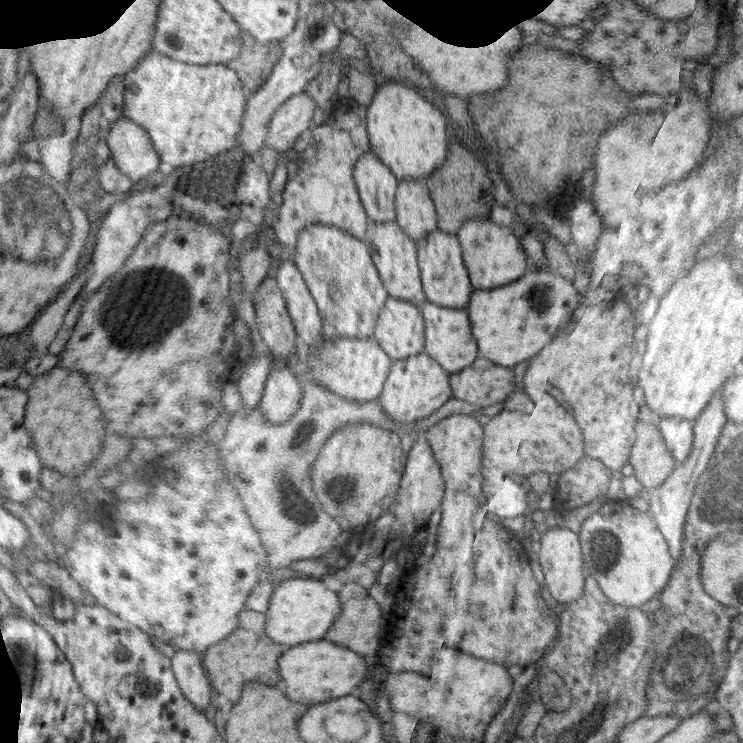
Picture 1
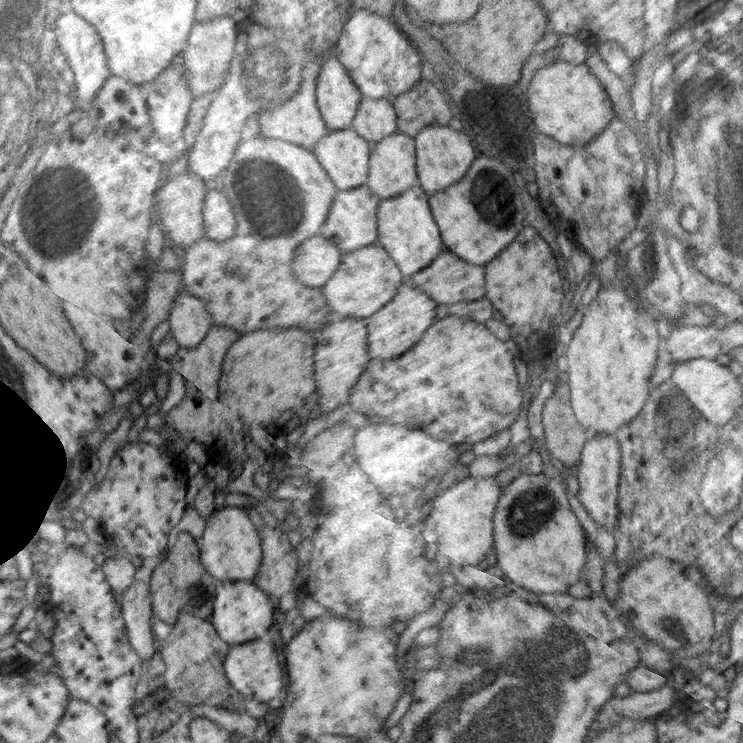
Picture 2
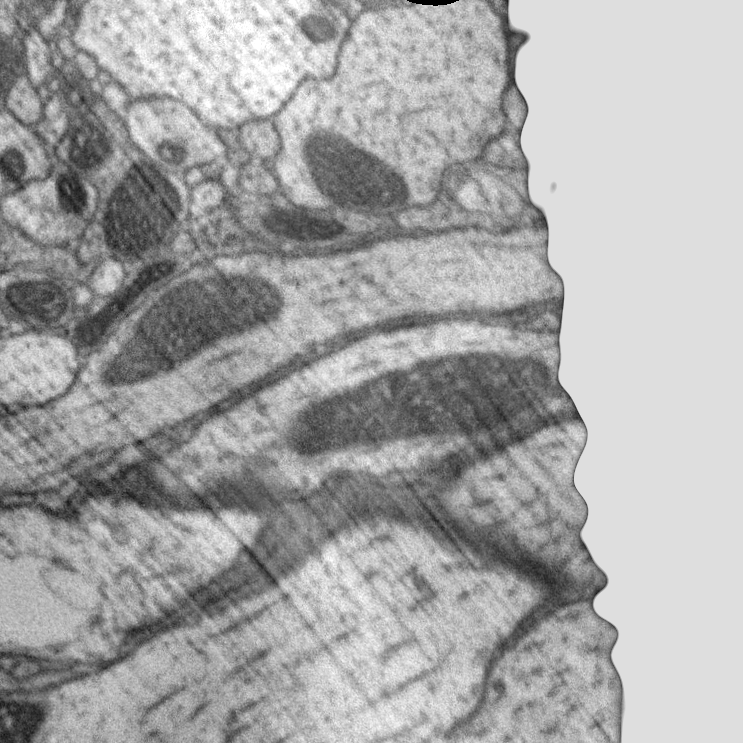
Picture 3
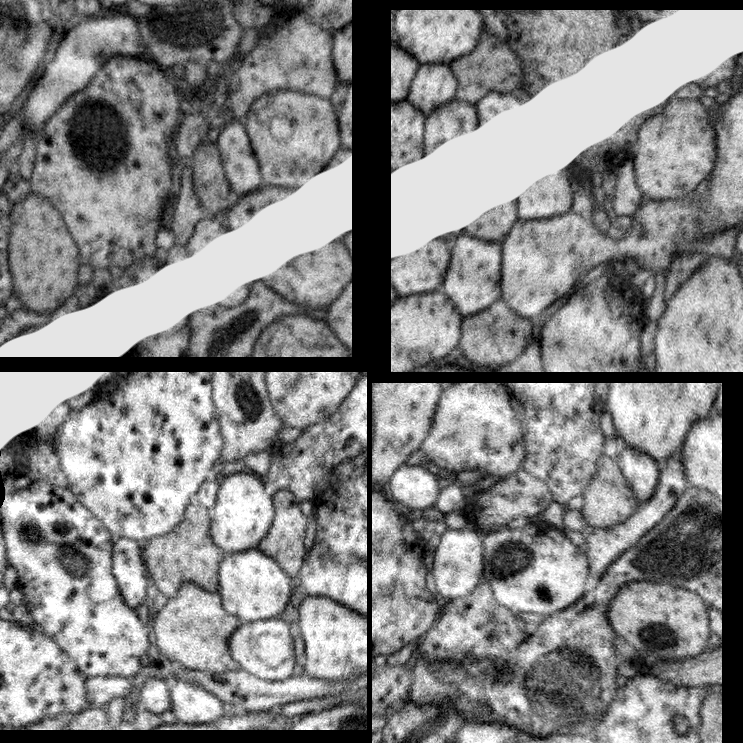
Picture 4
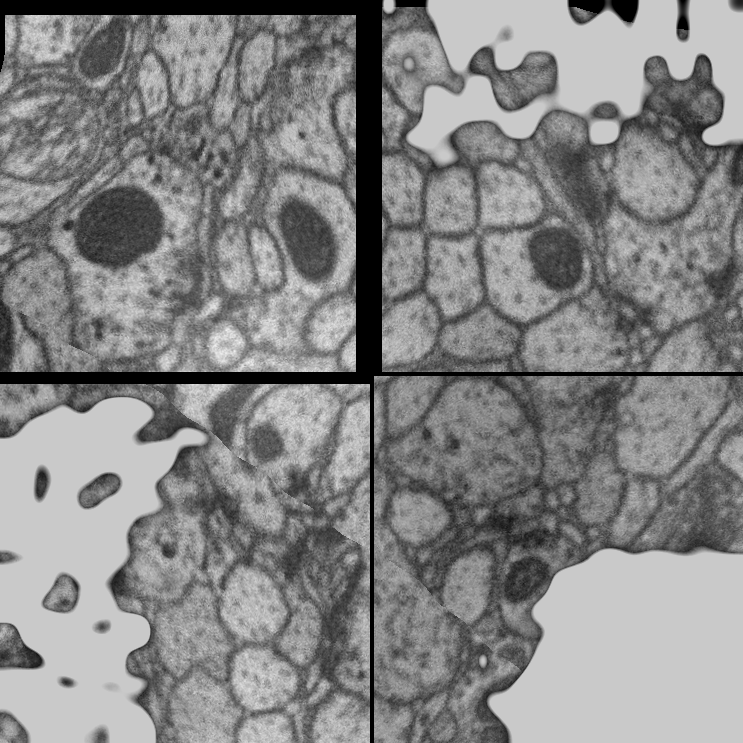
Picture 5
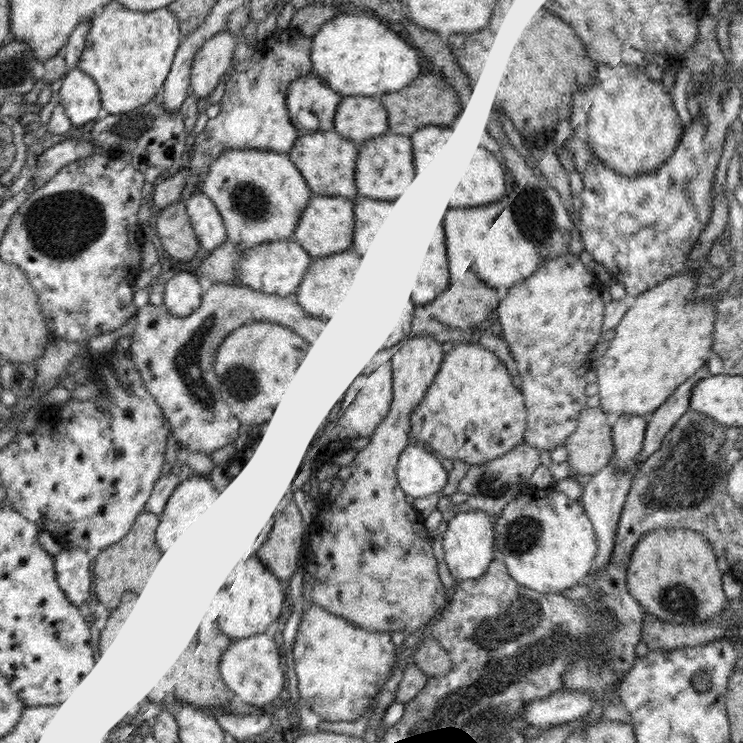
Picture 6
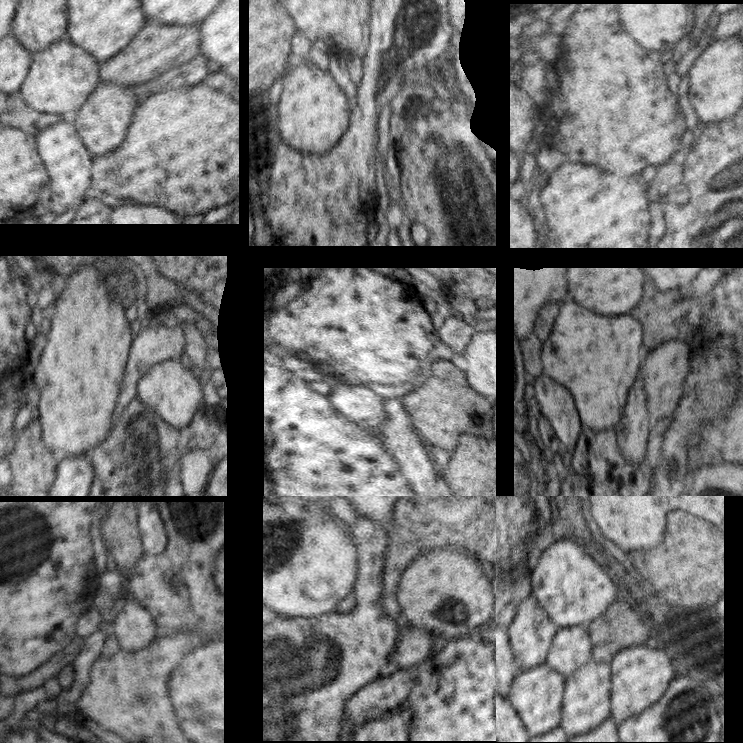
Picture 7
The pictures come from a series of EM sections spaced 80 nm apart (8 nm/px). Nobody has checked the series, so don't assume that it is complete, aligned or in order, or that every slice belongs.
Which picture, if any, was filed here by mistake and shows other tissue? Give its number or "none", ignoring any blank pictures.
3

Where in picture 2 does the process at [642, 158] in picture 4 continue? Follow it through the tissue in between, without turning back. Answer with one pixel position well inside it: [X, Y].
[565, 101]

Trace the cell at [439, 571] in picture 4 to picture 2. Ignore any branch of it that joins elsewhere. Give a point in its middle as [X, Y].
[461, 531]

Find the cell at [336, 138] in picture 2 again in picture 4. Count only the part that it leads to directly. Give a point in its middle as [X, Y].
[400, 132]

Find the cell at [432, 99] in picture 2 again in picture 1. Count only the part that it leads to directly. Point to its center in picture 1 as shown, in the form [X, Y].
[464, 186]

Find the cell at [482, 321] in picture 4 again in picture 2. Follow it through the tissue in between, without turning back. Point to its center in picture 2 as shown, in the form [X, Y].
[451, 279]

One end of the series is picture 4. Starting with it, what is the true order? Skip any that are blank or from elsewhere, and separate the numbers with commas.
4, 1, 6, 5, 7, 2

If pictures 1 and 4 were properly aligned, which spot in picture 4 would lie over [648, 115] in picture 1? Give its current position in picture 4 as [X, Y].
[687, 106]

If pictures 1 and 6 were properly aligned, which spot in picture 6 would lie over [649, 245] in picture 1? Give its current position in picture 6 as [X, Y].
[622, 240]

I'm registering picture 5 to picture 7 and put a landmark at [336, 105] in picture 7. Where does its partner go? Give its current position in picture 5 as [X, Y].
[687, 180]

